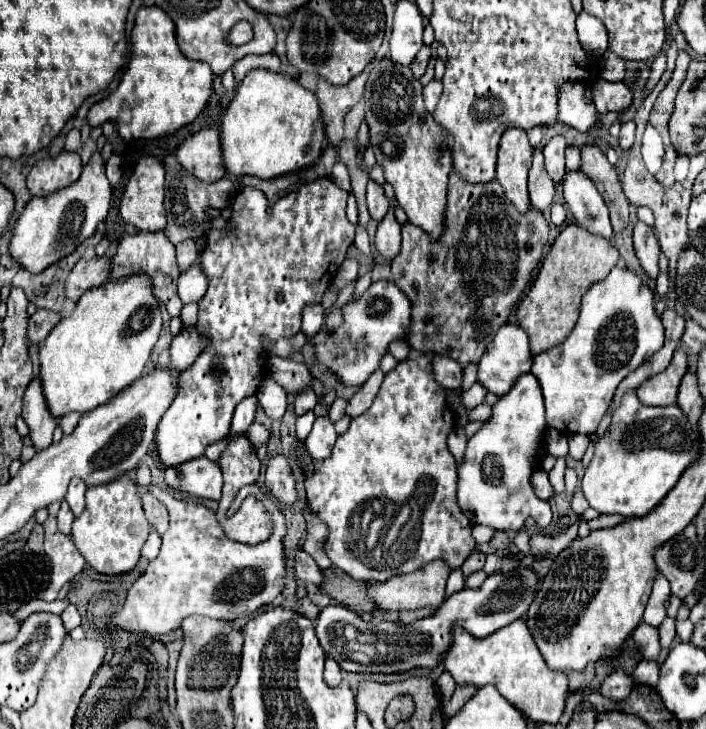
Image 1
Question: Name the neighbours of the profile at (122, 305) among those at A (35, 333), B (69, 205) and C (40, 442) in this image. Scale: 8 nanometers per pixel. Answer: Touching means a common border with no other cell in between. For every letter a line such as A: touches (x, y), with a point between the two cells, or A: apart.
A: touches (50, 330)
B: apart
C: touches (44, 398)

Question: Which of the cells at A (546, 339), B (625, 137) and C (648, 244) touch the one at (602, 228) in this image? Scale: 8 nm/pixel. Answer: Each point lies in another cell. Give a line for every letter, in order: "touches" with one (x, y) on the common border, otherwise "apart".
A: touches (591, 232)
B: apart
C: apart

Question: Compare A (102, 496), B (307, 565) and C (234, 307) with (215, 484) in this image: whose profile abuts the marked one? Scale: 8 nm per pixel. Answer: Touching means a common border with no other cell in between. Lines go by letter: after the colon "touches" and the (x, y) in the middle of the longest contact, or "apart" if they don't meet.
A: apart
B: apart
C: touches (184, 462)

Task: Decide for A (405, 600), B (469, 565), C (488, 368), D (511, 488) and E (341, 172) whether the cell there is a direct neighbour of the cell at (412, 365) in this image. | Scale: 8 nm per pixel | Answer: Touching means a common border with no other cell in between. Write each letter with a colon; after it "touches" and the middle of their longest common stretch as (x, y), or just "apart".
A: touches (413, 571)
B: touches (467, 556)
C: apart
D: touches (456, 496)
E: apart

